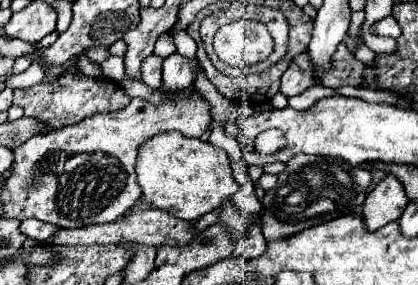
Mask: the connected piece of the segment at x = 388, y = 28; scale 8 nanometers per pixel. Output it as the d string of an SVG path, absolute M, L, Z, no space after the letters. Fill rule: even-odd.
M387 16L383 22L373 24L371 30L375 30L375 34L379 34L379 36L391 36L391 38L399 38L399 34L401 34L399 24L391 16Z

